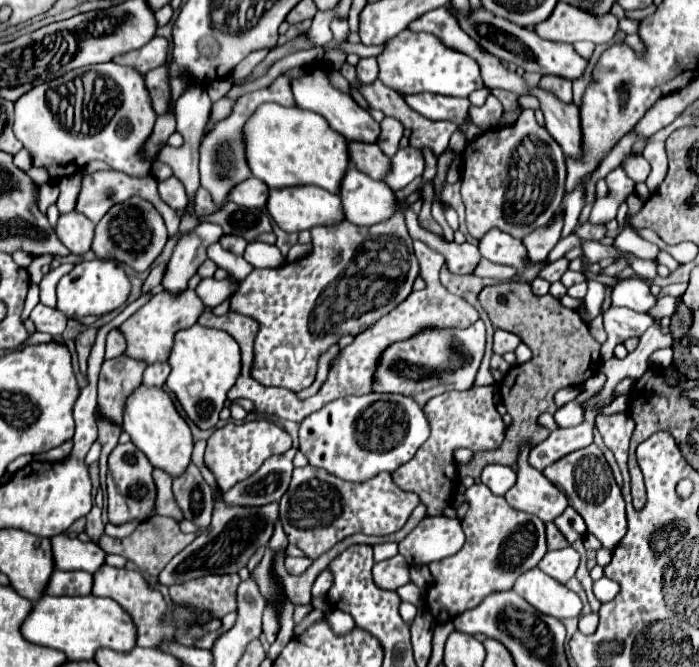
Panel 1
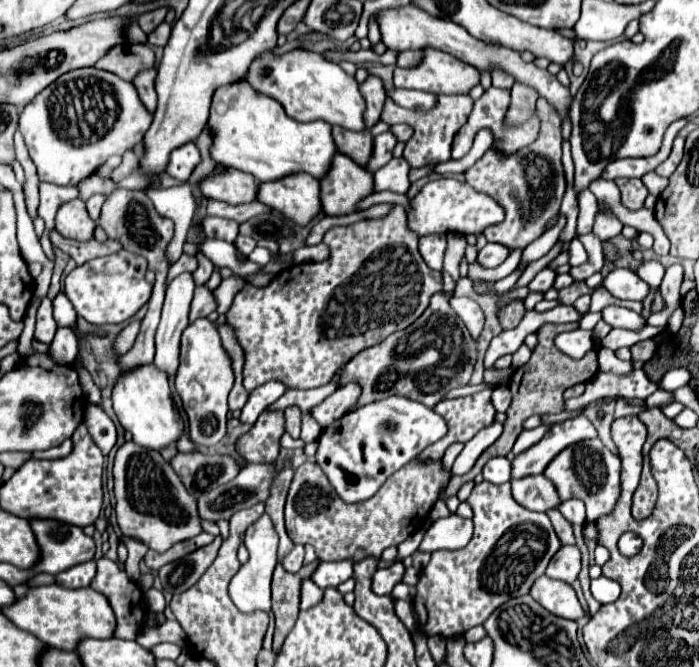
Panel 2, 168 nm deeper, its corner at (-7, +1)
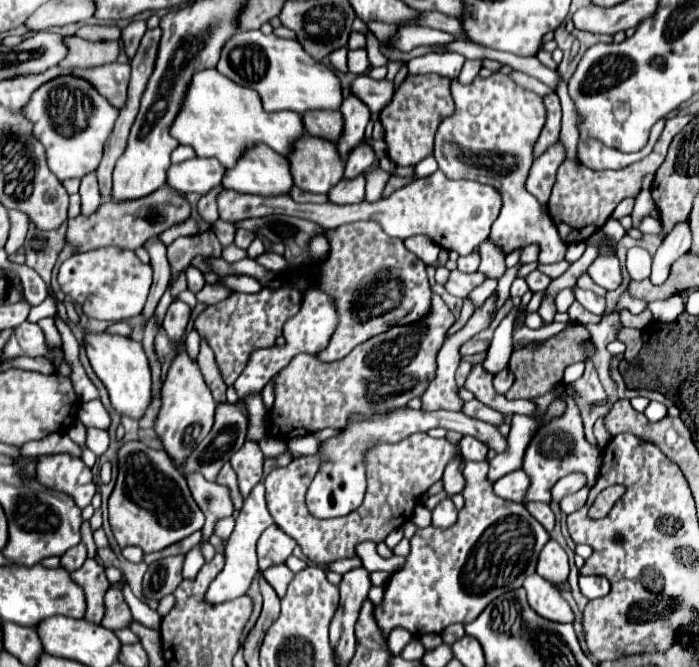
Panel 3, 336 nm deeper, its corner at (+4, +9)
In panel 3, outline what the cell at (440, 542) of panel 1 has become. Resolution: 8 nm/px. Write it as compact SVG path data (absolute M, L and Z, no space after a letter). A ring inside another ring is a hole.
M450 498L442 500L434 512L432 512L432 526L440 528L440 530L446 530L448 526L454 526L456 524L456 518L458 518L458 510L456 506L452 504Z

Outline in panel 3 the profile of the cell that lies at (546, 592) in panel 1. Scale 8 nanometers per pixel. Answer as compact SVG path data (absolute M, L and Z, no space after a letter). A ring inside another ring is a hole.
M532 574L524 580L524 590L528 594L528 604L544 618L552 622L572 622L574 614L570 610L570 604L562 598L560 590L540 578L538 574Z

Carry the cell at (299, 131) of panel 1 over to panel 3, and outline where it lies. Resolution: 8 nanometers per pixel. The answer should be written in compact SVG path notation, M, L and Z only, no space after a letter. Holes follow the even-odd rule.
M218 70L194 74L184 106L176 116L170 132L180 144L192 146L200 158L218 158L224 168L236 166L242 154L254 144L266 144L282 156L292 154L292 146L306 136L300 114L264 112L256 90L238 86Z

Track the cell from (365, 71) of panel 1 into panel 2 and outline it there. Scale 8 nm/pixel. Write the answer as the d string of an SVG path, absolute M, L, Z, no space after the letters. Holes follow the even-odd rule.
M369 76L363 84L361 84L361 96L365 100L365 112L363 112L363 120L367 130L371 130L381 116L383 104L385 104L385 88L383 82L377 76Z

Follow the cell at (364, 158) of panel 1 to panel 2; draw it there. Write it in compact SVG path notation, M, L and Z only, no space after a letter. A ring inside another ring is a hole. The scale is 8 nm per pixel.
M333 126L331 134L341 154L349 156L359 166L367 164L367 160L371 158L371 150L373 150L373 136L369 130L353 132L353 130L343 130L341 126Z

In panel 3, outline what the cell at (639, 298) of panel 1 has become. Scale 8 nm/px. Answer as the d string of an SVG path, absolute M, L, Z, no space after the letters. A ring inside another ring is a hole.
M598 256L590 268L588 276L606 290L616 290L622 282L622 268L616 256Z

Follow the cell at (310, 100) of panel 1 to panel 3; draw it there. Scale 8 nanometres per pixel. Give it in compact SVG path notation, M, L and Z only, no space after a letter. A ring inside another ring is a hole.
M260 30L232 36L222 50L218 70L236 84L256 90L266 112L292 110L304 114L308 110L340 110L344 98L340 78L334 70L316 62L296 40L284 40L274 34L264 36Z

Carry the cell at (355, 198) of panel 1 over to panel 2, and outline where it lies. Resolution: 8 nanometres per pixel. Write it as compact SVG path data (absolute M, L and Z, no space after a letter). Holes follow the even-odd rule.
M339 152L331 160L331 170L327 170L319 184L321 206L329 216L351 214L359 200L373 194L373 174Z

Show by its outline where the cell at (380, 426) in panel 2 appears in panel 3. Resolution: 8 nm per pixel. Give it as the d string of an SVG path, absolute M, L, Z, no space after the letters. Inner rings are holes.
M400 408L400 410L388 410L386 414L372 414L372 418L364 418L362 414L352 414L348 424L340 430L340 434L330 436L322 440L318 448L318 456L322 458L320 470L314 476L310 488L308 488L308 510L316 518L334 518L334 516L346 516L352 510L356 510L366 492L366 466L364 458L368 450L376 448L378 442L402 442L404 438L416 434L416 432L428 432L432 428L446 428L452 432L458 432L462 436L474 436L480 442L488 442L488 448L494 448L496 452L504 452L506 438L498 432L496 426L470 418L462 412L448 412L448 410L436 410L436 412L424 412L414 408Z

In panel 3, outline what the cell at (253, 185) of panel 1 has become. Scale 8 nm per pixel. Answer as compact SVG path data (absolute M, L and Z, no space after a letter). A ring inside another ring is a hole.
M192 158L182 164L172 164L168 168L166 182L182 194L198 192L200 196L204 196L210 190L222 186L224 172L224 166L220 166L216 158Z

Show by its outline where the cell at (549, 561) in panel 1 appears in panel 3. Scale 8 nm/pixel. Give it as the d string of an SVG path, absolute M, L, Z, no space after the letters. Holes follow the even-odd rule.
M550 538L546 542L544 550L540 552L536 572L554 584L560 584L568 578L568 556L556 540Z

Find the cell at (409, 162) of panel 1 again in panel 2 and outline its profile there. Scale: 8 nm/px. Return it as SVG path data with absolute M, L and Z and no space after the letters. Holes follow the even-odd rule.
M393 158L391 162L387 162L387 166L383 166L379 172L373 174L373 190L381 192L381 190L391 190L391 192L399 192L405 194L409 190L409 166L405 162L405 158Z

